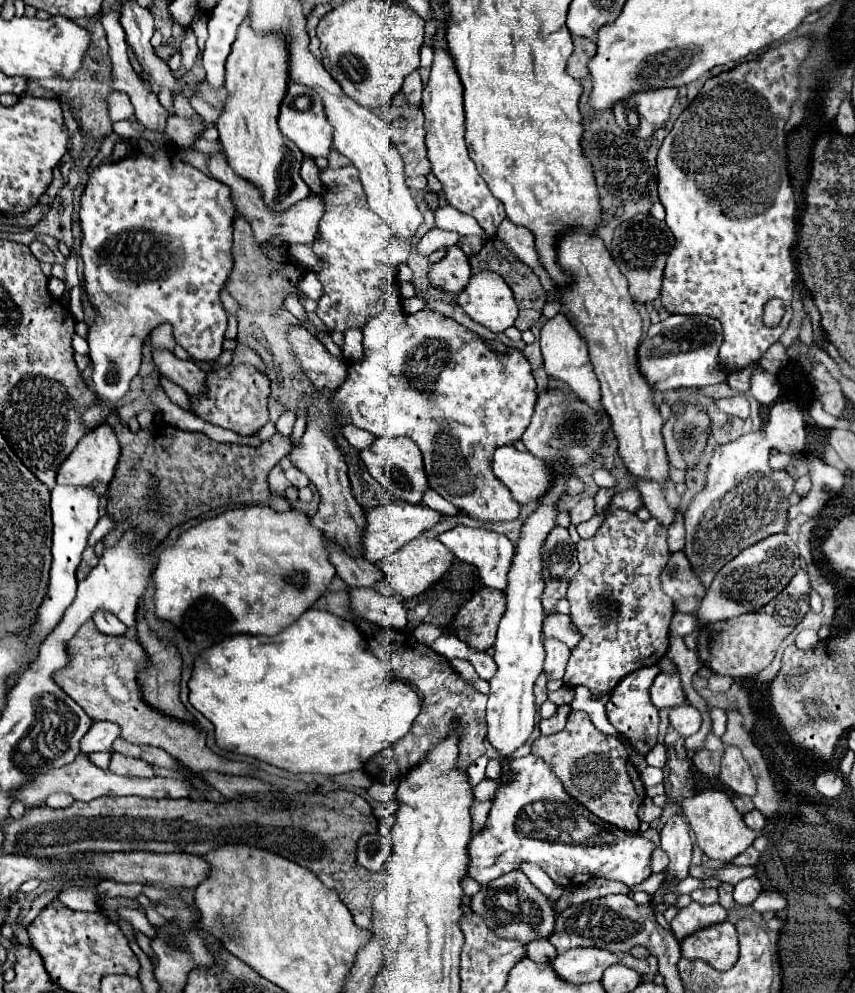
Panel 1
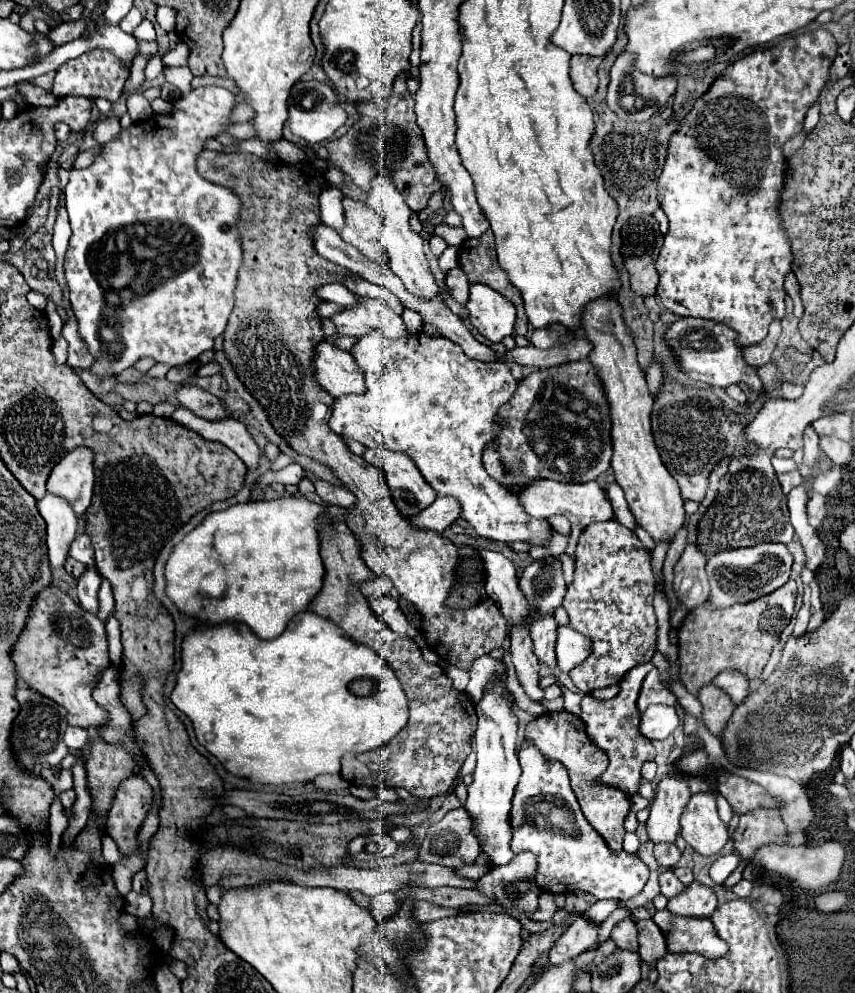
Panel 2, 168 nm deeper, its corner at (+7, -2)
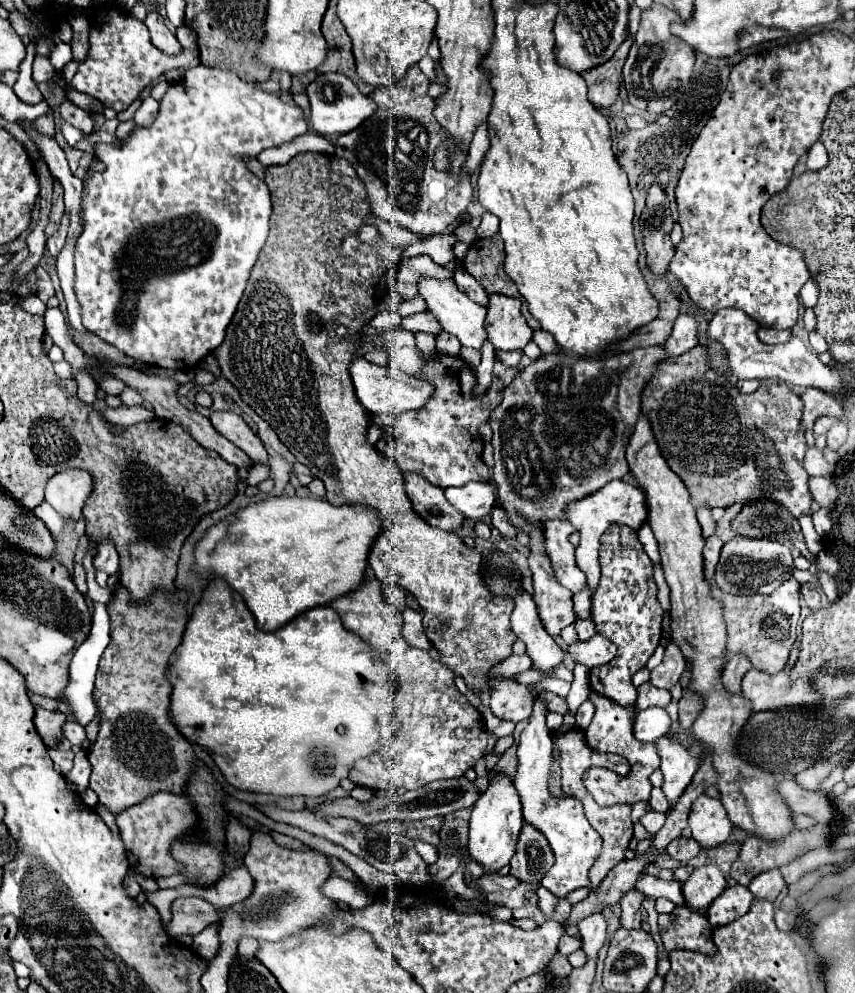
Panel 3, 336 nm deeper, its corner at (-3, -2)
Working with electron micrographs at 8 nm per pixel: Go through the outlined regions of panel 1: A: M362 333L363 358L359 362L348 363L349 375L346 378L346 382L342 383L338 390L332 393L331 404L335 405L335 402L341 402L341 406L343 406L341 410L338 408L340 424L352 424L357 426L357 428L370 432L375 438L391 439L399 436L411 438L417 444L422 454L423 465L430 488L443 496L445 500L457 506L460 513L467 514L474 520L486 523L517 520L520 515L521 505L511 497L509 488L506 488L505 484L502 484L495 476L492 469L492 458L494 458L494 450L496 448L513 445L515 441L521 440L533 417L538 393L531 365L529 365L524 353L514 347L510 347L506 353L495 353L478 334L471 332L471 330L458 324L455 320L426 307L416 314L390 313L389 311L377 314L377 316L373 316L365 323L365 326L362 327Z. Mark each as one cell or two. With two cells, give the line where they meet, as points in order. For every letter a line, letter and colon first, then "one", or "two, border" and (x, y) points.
A: one

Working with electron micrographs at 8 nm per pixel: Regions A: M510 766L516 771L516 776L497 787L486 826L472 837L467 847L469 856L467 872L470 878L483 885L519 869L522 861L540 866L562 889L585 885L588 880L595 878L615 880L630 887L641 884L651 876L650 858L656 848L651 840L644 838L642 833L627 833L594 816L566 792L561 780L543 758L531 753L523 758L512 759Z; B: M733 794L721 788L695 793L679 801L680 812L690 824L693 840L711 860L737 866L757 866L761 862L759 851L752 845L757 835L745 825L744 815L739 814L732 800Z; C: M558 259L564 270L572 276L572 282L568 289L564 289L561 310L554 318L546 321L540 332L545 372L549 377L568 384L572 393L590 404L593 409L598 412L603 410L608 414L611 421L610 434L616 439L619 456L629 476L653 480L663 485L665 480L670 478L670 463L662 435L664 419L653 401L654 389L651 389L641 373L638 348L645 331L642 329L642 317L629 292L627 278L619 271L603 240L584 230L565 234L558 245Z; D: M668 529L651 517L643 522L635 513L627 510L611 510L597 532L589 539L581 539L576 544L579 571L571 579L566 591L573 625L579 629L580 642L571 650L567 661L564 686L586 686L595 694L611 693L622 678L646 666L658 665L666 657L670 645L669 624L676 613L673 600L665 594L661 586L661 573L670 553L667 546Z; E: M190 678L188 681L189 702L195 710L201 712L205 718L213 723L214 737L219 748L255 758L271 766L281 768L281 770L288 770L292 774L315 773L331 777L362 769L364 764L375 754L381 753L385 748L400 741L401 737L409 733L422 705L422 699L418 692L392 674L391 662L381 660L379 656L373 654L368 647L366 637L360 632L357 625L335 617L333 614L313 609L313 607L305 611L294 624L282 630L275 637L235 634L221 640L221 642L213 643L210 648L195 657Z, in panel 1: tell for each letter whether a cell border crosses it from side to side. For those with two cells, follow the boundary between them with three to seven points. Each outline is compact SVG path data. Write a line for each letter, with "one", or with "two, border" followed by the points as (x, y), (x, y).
A: one
B: two, border (752, 845), (749, 845), (727, 864)
C: two, border (559, 311), (585, 340), (589, 361), (599, 384), (599, 396), (603, 409)
D: one
E: one

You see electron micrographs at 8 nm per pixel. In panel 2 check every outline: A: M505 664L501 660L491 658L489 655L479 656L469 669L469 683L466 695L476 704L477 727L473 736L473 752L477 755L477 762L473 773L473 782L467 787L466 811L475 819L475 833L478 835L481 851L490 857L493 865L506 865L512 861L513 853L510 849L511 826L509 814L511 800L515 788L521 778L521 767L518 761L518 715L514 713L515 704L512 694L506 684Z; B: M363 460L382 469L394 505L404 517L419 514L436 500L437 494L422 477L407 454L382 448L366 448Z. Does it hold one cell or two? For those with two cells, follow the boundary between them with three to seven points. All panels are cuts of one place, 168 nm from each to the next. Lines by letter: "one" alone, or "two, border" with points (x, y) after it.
A: two, border (504, 673), (495, 672), (490, 677), (483, 687), (481, 697), (475, 703)
B: one

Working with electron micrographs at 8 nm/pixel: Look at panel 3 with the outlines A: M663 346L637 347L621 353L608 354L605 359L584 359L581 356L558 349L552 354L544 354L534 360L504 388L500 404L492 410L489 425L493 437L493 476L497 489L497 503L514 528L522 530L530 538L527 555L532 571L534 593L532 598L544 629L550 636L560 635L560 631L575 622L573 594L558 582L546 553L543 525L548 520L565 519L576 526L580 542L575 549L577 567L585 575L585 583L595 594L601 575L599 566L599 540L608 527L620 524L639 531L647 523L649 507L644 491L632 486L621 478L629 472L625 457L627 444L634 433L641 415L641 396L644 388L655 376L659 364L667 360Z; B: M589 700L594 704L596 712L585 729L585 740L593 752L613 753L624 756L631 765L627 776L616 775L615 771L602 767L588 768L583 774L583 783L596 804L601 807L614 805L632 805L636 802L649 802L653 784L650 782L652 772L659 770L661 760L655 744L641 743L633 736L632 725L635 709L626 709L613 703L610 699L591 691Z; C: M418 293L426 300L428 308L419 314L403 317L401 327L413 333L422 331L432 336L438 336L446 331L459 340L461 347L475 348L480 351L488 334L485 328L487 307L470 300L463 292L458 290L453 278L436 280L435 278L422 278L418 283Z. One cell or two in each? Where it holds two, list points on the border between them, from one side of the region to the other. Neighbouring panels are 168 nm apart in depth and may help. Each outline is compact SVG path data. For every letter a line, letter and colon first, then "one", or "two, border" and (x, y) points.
A: two, border (620, 479), (610, 480), (582, 499), (572, 501), (564, 510), (565, 518)
B: one
C: two, border (426, 309), (436, 317), (443, 330)

